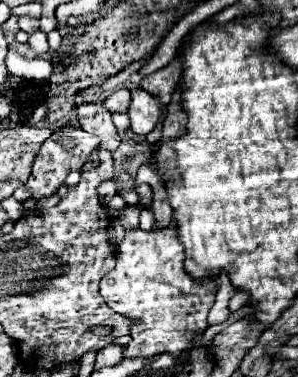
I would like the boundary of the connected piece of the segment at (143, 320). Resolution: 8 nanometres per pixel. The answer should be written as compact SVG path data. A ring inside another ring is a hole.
M167 227L161 231L141 231L141 229L127 231L123 243L117 245L115 249L115 257L117 257L115 269L109 271L109 275L101 279L101 295L115 313L121 313L123 317L137 323L137 329L131 329L133 341L125 347L123 357L125 359L133 359L133 357L149 359L161 353L169 353L171 357L177 359L181 357L183 351L193 349L195 337L205 333L207 329L207 313L215 301L217 283L215 279L197 283L185 273L183 269L185 253L183 253L183 245L177 239L175 227Z

